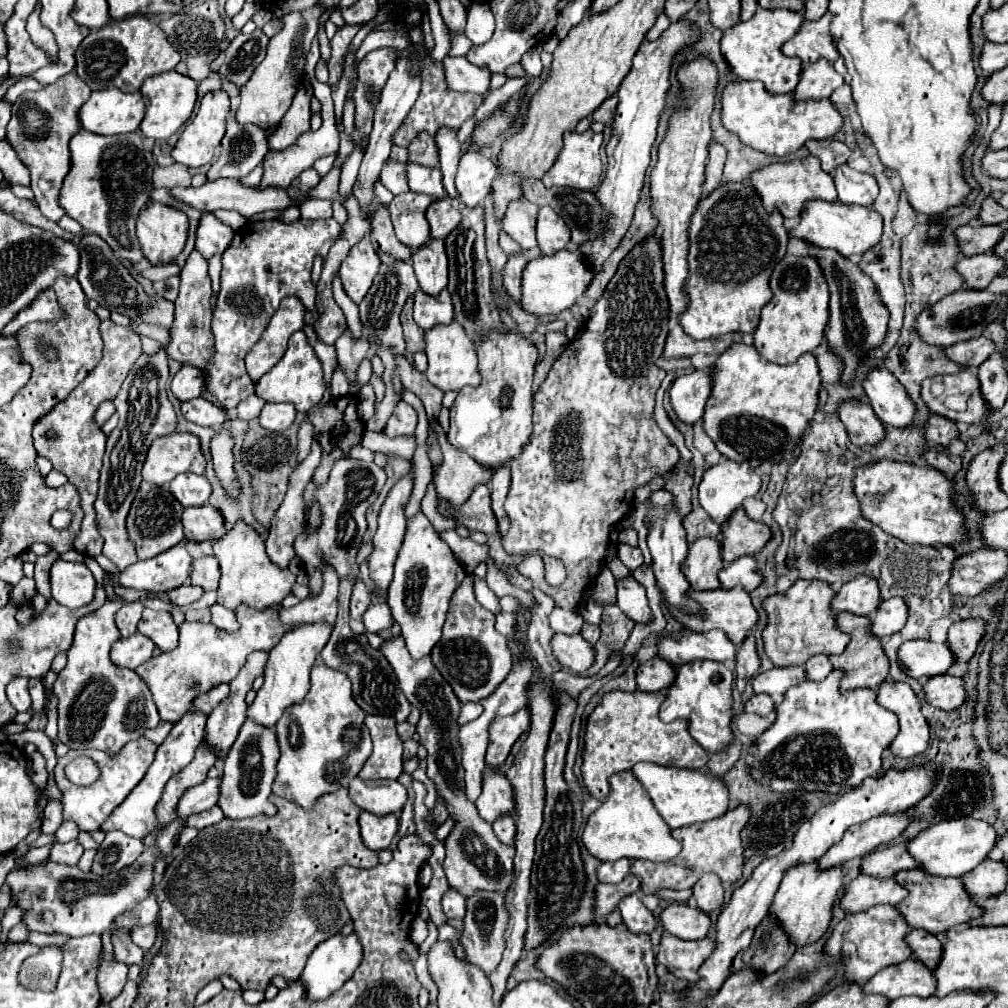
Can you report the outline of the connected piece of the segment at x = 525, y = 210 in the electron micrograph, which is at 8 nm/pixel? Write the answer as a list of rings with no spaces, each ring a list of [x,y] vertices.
[[[526,197],[510,201],[504,219],[502,229],[522,247],[532,249],[536,247],[536,215],[538,207],[530,203]]]

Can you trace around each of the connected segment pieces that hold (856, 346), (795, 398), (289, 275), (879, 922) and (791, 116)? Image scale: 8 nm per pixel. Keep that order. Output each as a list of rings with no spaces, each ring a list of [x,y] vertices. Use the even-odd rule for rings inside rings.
[[[810,247],[810,255],[818,259],[818,263],[824,269],[824,277],[830,287],[830,321],[826,339],[834,343],[834,353],[840,353],[844,359],[844,373],[842,381],[848,383],[854,377],[854,371],[858,367],[860,355],[864,355],[868,349],[878,347],[884,341],[886,325],[888,325],[888,311],[882,305],[876,287],[868,277],[860,271],[858,265],[850,263],[846,257],[838,255],[836,251]]]
[[[734,343],[734,347],[728,347],[712,363],[712,391],[702,415],[702,427],[712,437],[716,449],[728,459],[748,461],[752,467],[762,463],[780,463],[784,457],[790,457],[802,431],[814,417],[818,409],[818,389],[820,371],[812,353],[800,355],[792,365],[776,365],[760,359],[752,345]]]
[[[298,219],[296,223],[282,223],[282,221],[250,221],[240,227],[230,243],[230,247],[222,255],[222,275],[220,275],[220,293],[216,297],[216,309],[212,317],[212,331],[216,337],[216,351],[214,359],[210,361],[210,391],[224,403],[228,409],[234,409],[240,401],[254,393],[254,383],[246,373],[244,357],[246,351],[260,339],[262,331],[266,329],[270,317],[276,313],[280,301],[286,296],[297,297],[316,319],[316,286],[312,283],[311,270],[314,257],[320,253],[322,257],[328,255],[332,243],[340,237],[342,227],[334,219],[320,219],[308,221]]]
[[[894,905],[890,907],[872,907],[860,915],[846,915],[830,933],[824,953],[828,957],[840,957],[844,965],[844,975],[850,983],[866,983],[874,973],[888,965],[902,963],[910,957],[910,949],[902,945],[902,935],[906,935],[908,925],[902,921],[902,915]]]
[[[728,81],[722,91],[722,125],[734,133],[744,145],[766,155],[786,155],[800,149],[808,139],[828,139],[842,127],[842,115],[836,107],[824,101],[794,101],[792,93],[770,95],[764,91],[760,81]]]

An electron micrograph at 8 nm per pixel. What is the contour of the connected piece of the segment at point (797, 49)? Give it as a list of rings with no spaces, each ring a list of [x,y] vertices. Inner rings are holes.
[[[826,13],[818,21],[804,21],[800,31],[782,45],[782,53],[788,57],[798,57],[804,65],[814,63],[820,57],[824,57],[828,63],[834,63],[840,53],[834,37],[830,35],[830,19],[832,15]]]

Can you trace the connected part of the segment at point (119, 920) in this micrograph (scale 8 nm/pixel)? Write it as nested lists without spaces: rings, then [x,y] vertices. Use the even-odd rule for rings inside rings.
[[[150,891],[148,897],[140,901],[132,911],[118,915],[114,921],[116,921],[116,927],[126,927],[130,931],[134,923],[150,923],[150,919],[156,919],[156,917],[158,917],[158,903],[154,893]]]

